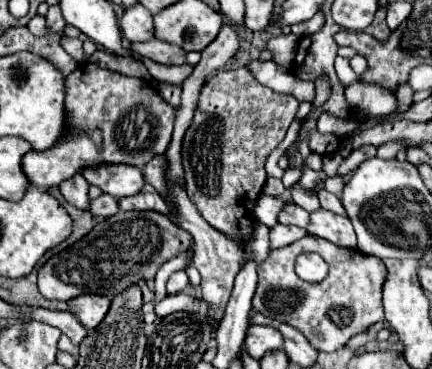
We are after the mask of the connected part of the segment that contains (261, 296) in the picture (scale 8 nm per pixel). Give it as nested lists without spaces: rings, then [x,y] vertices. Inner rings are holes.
[[[306,235],[288,247],[274,249],[260,265],[258,289],[252,299],[252,307],[266,317],[300,329],[314,349],[332,353],[344,347],[352,335],[384,319],[382,289],[386,275],[387,268],[378,257],[364,255],[358,249],[340,249],[320,237]],[[308,251],[318,253],[326,263],[330,263],[330,271],[320,283],[302,281],[294,271],[296,257]]]

